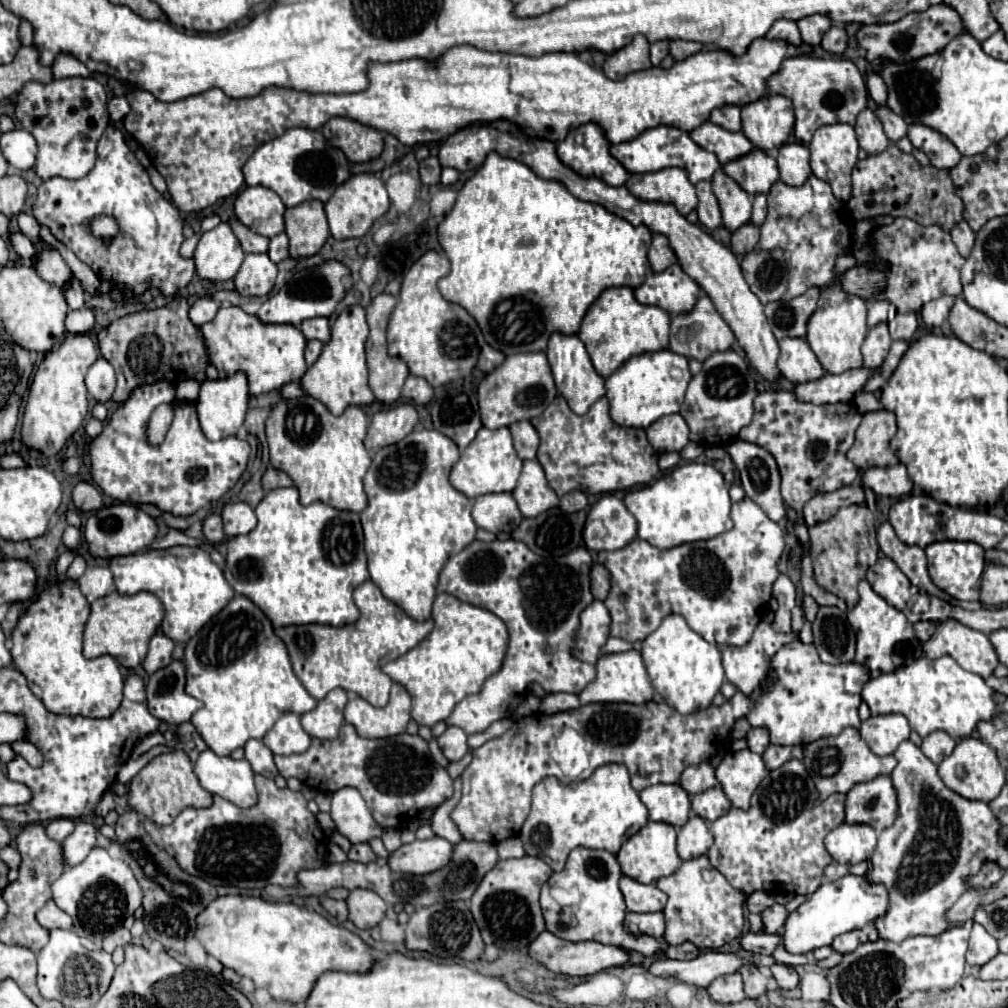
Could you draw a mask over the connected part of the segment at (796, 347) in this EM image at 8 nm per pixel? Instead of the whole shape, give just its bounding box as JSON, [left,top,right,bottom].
[778,339,826,383]

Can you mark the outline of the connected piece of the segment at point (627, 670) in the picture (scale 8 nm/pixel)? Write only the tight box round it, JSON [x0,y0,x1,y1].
[578,649,654,703]

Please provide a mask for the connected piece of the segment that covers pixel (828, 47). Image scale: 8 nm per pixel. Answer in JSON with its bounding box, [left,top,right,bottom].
[820,27,848,55]

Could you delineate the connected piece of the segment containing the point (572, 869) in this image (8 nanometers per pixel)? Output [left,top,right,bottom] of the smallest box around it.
[540,847,664,957]

